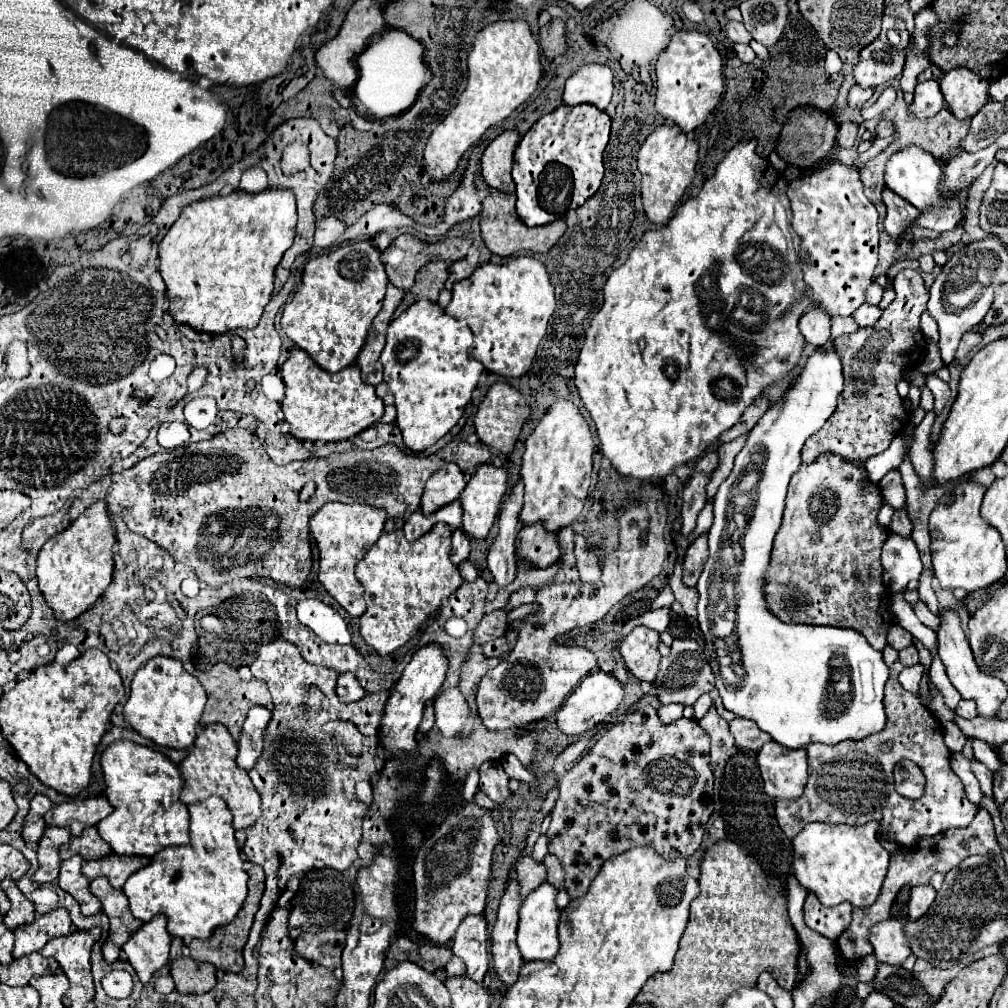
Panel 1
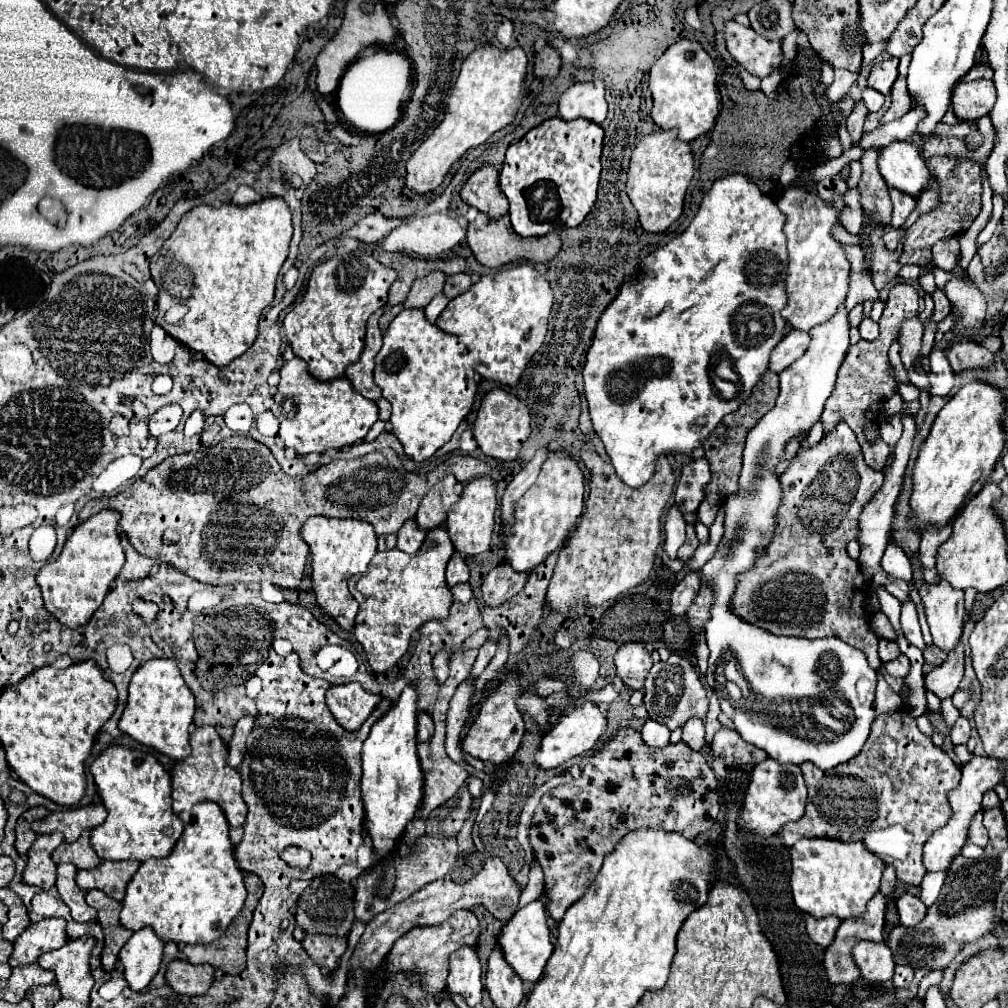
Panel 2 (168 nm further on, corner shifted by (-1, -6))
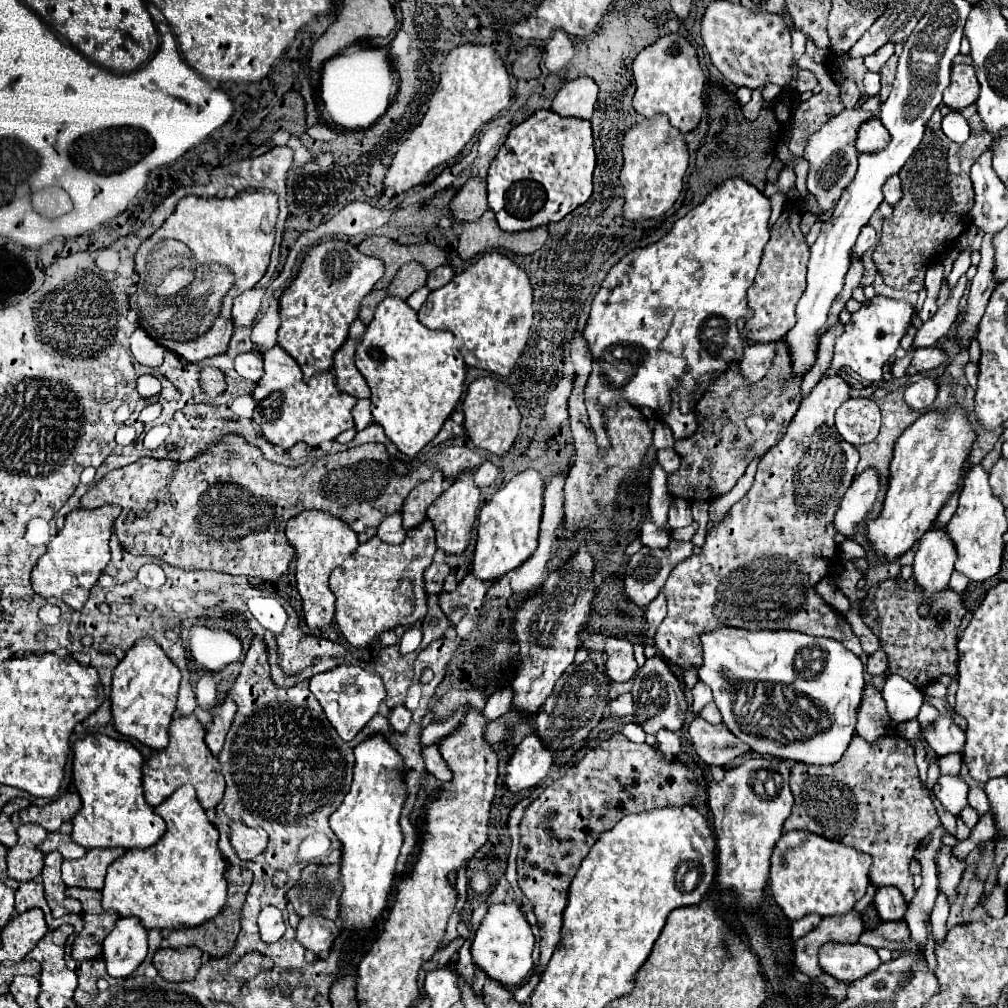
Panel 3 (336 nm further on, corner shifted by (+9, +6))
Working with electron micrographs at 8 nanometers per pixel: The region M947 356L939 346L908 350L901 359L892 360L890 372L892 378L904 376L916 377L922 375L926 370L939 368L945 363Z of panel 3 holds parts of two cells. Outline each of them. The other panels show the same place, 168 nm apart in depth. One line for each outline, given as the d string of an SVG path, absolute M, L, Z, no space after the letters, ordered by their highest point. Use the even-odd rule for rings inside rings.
M912 346L912 350L908 350L906 352L905 356L901 359L896 358L892 360L891 363L891 369L890 372L892 373L892 378L902 378L906 375L906 368L910 366L910 362L912 362L912 356L914 356L914 352L917 349Z
M939 346L919 348L912 356L910 366L906 368L906 375L916 377L922 375L926 370L939 368L945 363L947 356Z

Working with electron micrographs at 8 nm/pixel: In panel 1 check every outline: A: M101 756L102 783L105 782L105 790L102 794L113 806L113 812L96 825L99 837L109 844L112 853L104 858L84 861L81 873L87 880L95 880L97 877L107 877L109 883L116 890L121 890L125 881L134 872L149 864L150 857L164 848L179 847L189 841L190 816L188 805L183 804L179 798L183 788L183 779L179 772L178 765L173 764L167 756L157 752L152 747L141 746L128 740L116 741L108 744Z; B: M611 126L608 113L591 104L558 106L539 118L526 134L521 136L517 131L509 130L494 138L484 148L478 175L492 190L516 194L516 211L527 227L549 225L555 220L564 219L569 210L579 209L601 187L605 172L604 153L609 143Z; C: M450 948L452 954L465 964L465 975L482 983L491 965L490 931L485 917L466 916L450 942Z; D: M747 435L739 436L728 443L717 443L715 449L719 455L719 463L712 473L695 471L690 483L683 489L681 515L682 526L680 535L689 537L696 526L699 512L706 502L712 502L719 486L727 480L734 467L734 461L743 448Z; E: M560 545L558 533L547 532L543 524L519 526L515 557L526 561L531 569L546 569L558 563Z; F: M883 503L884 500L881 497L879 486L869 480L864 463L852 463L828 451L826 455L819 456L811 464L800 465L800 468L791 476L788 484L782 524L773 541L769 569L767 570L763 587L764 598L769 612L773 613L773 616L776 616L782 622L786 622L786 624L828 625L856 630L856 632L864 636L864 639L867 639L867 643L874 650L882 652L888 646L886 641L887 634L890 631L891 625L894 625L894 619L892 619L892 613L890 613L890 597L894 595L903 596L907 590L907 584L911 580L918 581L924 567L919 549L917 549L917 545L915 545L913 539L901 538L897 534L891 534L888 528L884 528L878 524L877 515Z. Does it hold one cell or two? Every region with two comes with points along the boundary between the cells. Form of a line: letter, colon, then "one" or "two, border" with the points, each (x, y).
A: two, border (112, 853), (131, 855), (149, 857)
B: two, border (521, 136), (514, 148), (513, 163), (510, 169), (510, 177), (514, 182), (515, 192)
C: one
D: two, border (712, 473), (705, 486), (706, 501)
E: one
F: two, border (889, 533), (882, 543), (879, 560), (881, 564), (881, 579), (885, 589), (891, 595)

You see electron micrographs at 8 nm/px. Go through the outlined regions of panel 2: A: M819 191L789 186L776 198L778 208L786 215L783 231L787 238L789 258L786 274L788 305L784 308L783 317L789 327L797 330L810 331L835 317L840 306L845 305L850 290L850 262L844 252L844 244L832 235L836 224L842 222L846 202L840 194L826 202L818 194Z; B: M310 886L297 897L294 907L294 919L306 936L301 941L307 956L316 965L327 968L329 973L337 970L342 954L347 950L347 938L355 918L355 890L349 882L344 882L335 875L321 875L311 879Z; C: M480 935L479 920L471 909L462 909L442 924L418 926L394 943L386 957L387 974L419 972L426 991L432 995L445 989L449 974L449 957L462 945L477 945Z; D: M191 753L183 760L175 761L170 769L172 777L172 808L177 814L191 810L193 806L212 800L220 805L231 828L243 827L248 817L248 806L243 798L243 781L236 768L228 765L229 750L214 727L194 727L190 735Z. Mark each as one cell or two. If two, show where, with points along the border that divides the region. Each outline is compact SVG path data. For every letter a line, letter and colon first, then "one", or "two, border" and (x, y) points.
A: one
B: two, border (307, 934), (324, 933), (327, 935), (344, 936)
C: one
D: one

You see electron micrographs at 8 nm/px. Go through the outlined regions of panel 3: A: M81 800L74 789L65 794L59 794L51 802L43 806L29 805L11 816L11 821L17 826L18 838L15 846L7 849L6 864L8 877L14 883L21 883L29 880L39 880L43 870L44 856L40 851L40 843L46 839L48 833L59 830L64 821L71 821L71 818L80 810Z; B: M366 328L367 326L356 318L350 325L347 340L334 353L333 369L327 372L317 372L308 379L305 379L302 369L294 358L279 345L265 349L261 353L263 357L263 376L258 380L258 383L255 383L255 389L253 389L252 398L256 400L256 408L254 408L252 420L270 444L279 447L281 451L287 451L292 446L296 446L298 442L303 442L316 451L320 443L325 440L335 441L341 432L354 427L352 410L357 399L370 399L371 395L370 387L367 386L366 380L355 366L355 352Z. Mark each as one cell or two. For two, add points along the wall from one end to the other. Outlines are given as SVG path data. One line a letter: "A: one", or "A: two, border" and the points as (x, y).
A: two, border (17, 826), (22, 823), (37, 824), (48, 832)
B: two, border (332, 370), (335, 388), (339, 392), (347, 393), (356, 399)

